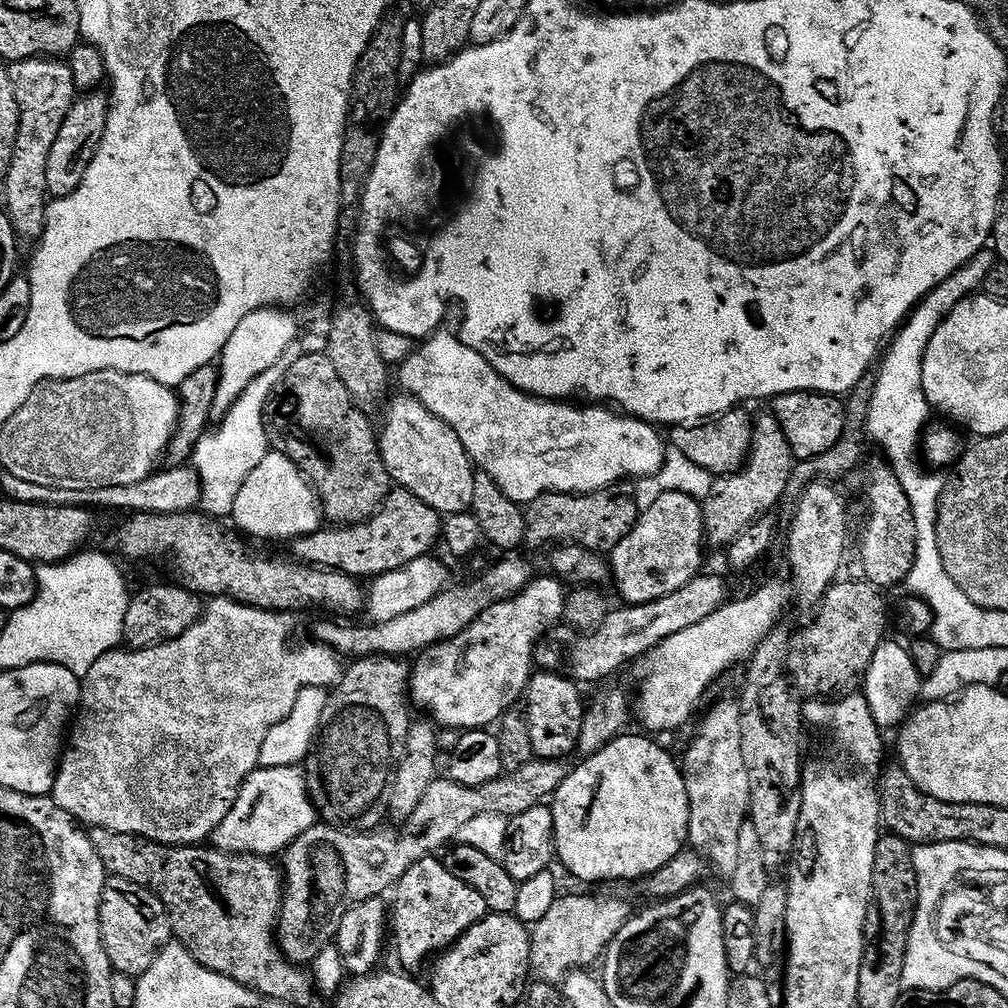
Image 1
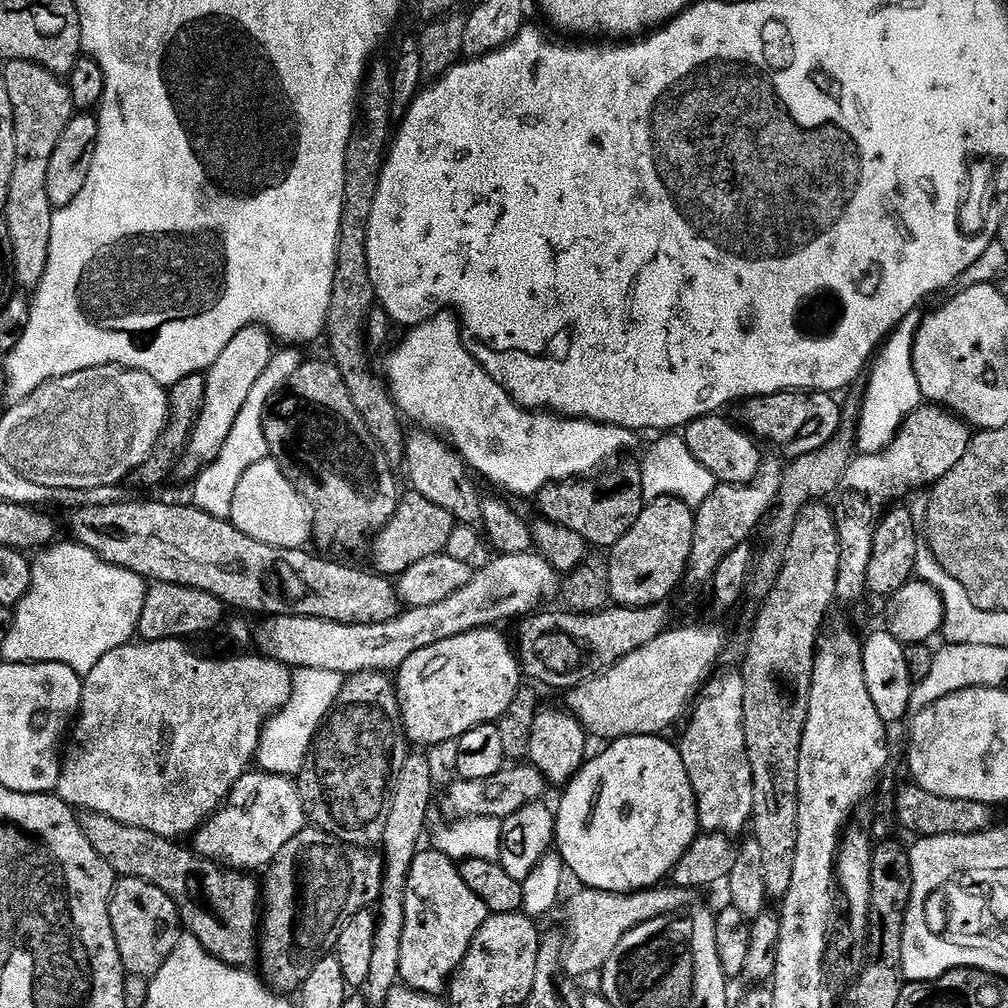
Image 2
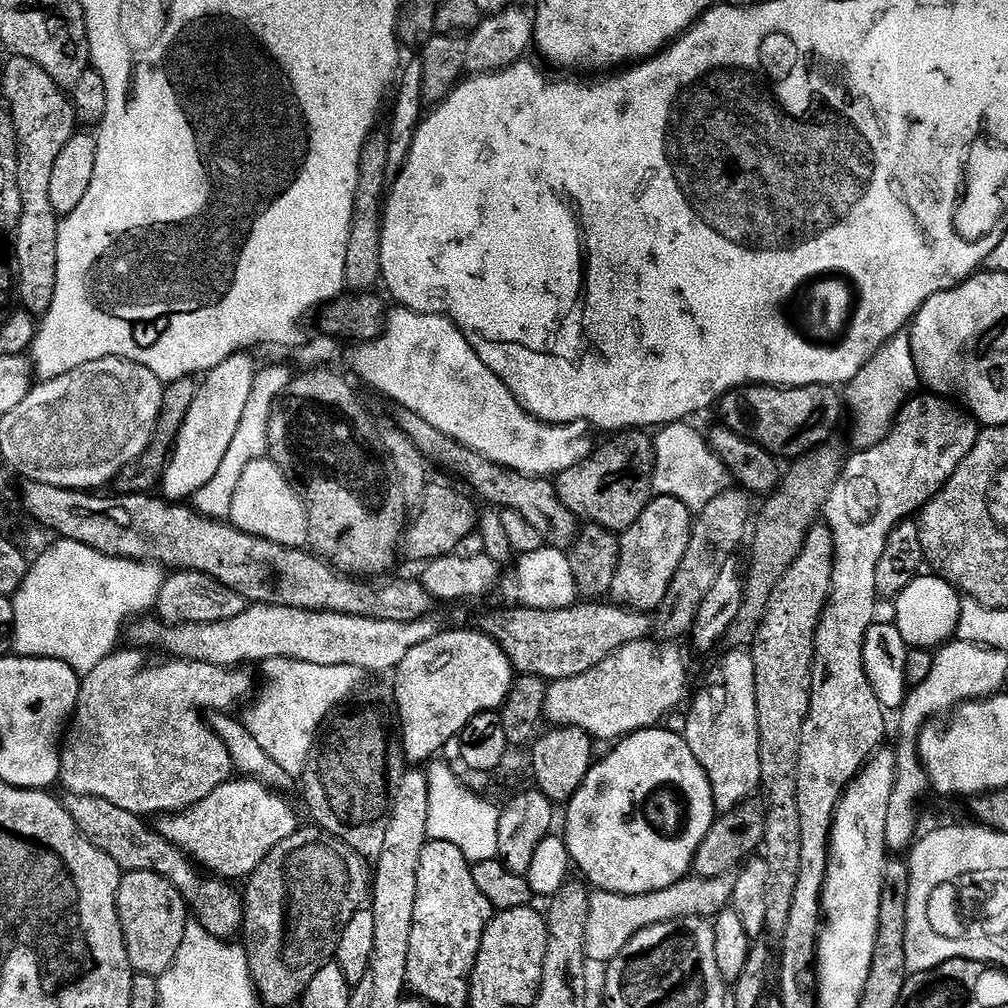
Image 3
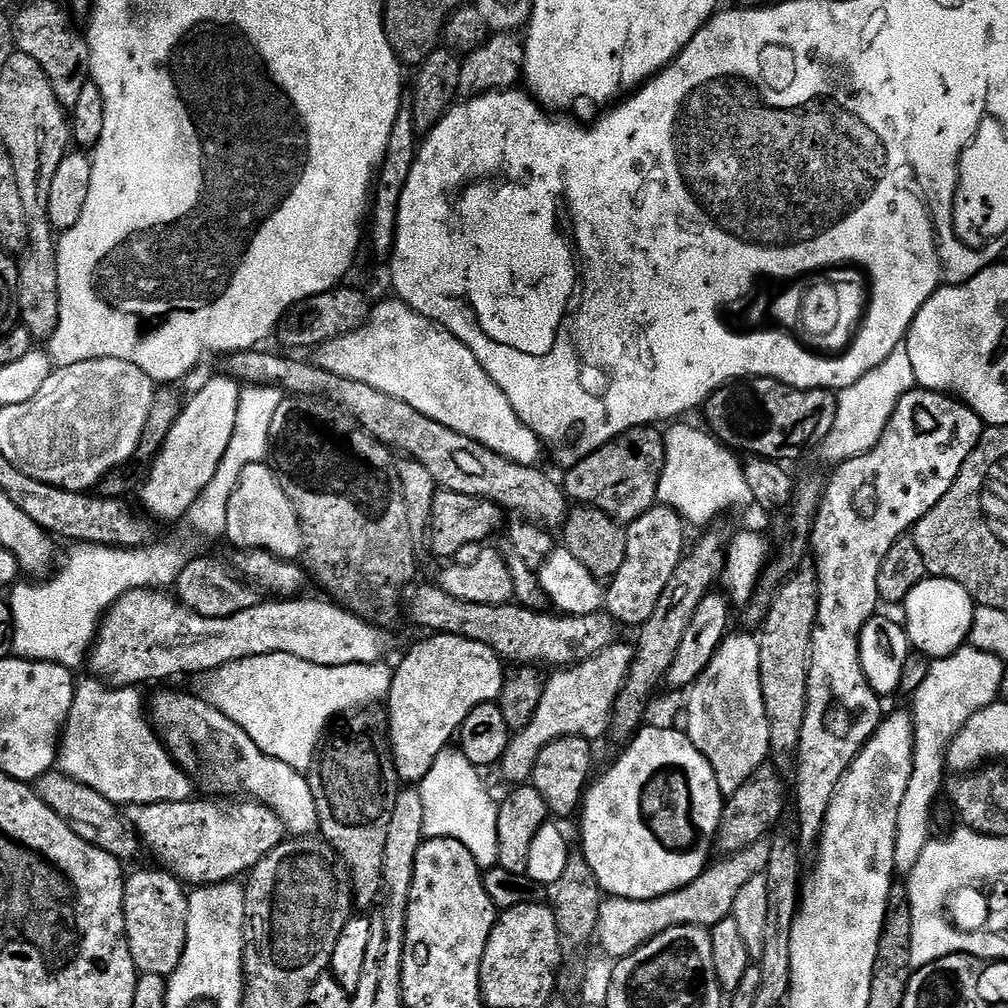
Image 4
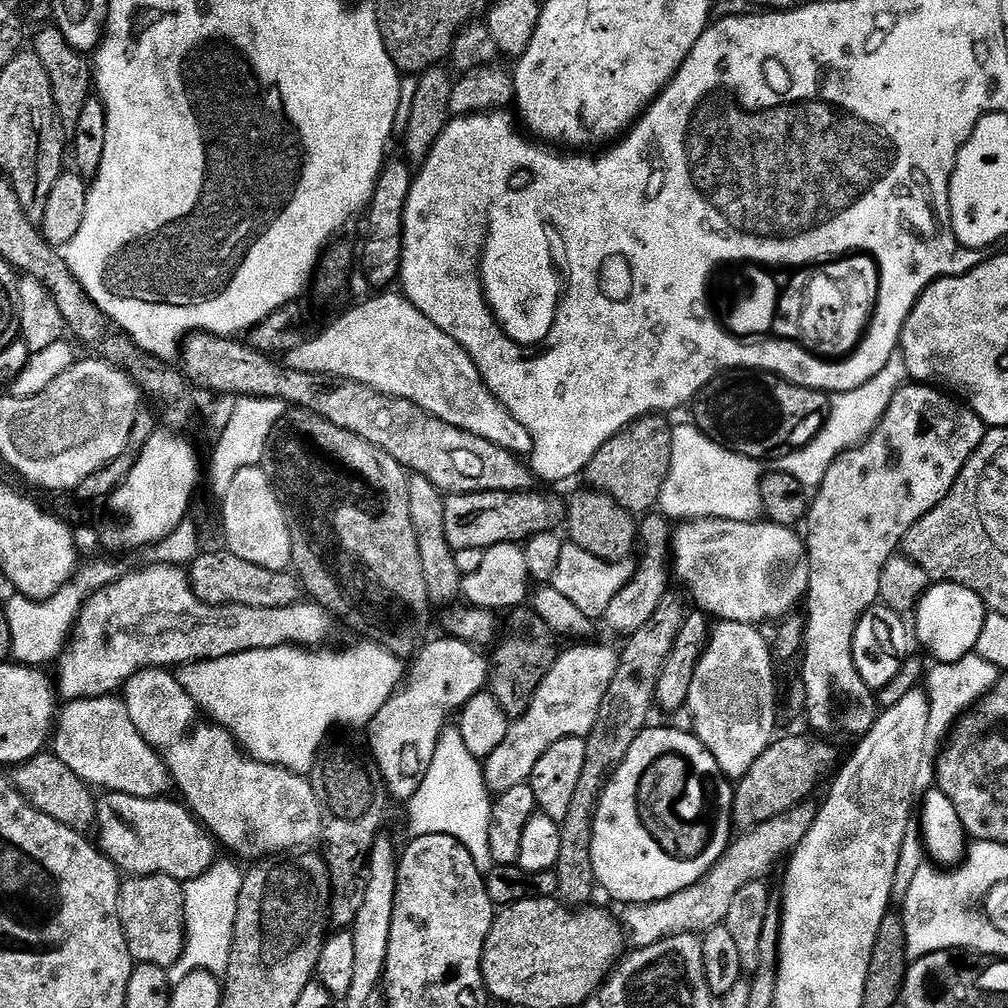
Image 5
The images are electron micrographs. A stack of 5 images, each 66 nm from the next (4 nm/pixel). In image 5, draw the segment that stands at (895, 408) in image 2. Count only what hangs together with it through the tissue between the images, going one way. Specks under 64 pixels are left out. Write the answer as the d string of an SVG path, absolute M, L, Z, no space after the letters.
M897 354L890 358L874 378L870 378L870 382L849 392L835 393L831 397L832 409L828 411L828 417L820 433L804 448L787 453L779 461L779 471L788 472L794 478L798 478L802 486L808 490L819 489L830 466L834 466L838 457L852 448L857 448L872 435L873 430L880 425L880 419L886 414L890 402L908 379L908 367L903 355Z

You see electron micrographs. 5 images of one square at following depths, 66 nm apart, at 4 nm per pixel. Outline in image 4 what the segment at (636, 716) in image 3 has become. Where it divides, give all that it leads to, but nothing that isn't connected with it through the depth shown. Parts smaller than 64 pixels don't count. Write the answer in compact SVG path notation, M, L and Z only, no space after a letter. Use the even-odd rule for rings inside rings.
M608 650L608 656L598 656L575 667L561 667L559 671L560 680L547 677L542 702L538 702L538 710L532 716L530 726L515 733L504 752L504 776L513 780L513 785L523 785L533 775L539 755L547 744L564 736L592 738L596 731L602 734L609 731L616 698L623 687L620 682L620 652ZM600 668L608 668L608 676L604 676ZM612 668L616 668L616 676L612 676Z

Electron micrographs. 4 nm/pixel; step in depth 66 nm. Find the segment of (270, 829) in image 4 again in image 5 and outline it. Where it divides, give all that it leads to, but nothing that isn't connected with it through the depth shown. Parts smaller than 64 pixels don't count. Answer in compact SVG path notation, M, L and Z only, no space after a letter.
M111 793L107 799L110 814L120 820L124 828L140 840L140 848L148 852L148 860L152 860L152 876L172 876L181 882L189 882L205 877L213 869L217 861L217 843L210 832L201 828L199 819L187 805L164 796L146 799Z

